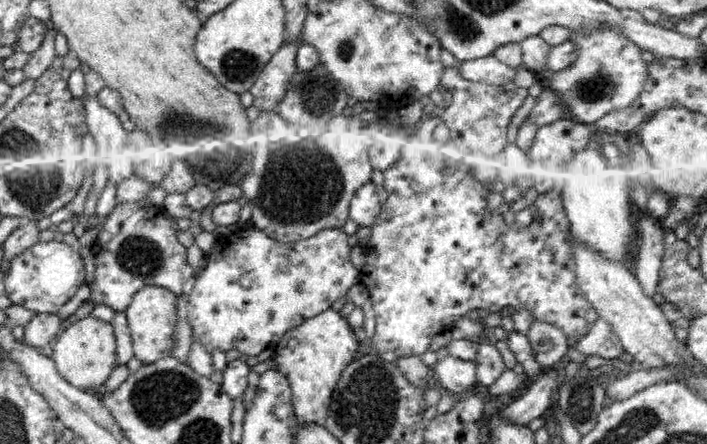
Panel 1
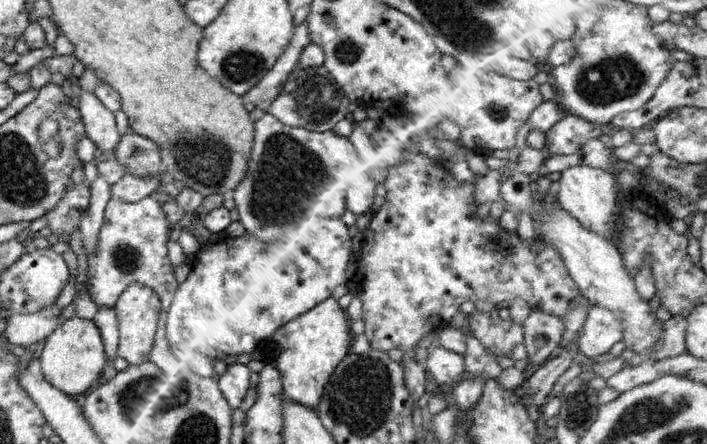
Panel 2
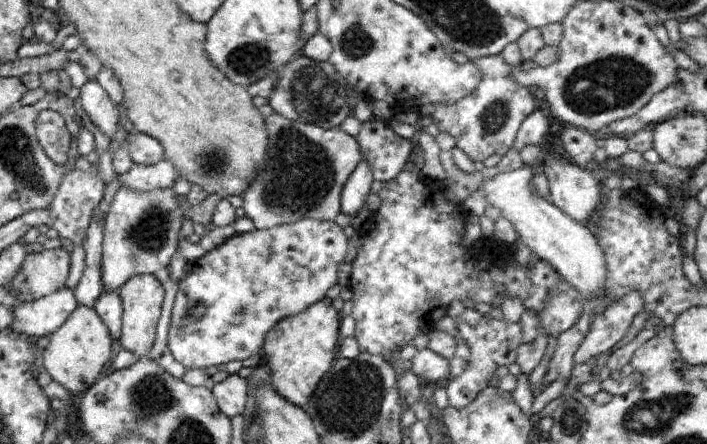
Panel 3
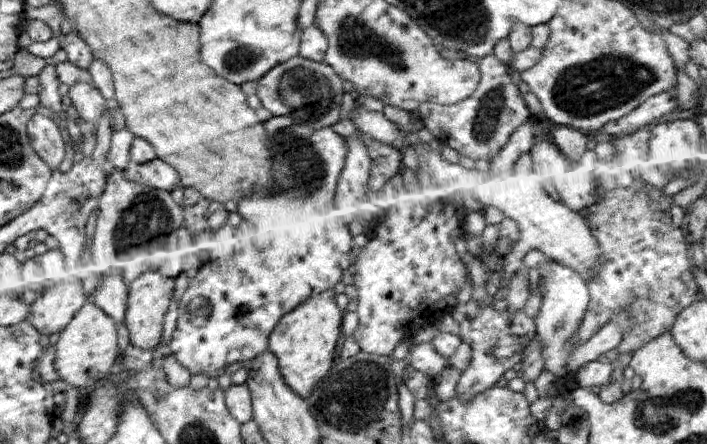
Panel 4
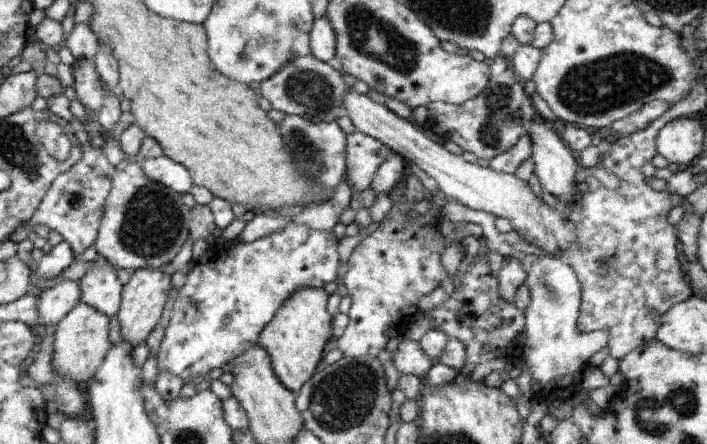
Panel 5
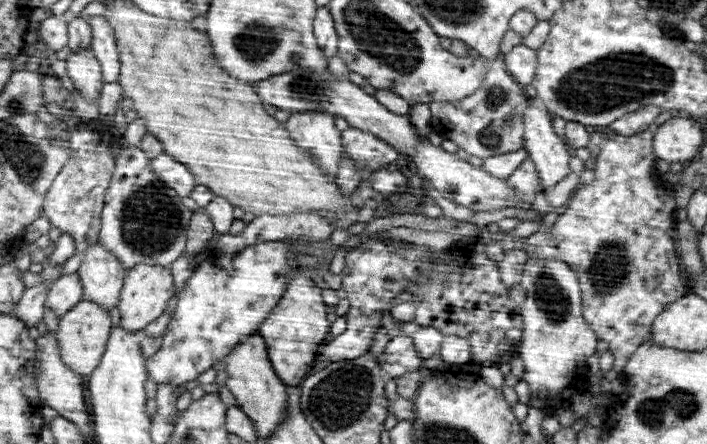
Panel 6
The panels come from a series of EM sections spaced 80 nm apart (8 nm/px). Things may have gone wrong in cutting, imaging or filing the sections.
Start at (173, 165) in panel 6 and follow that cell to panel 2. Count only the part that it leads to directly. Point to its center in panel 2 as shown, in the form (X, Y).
(131, 189)

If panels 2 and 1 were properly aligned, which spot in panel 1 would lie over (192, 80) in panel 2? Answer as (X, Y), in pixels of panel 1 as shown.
(191, 75)

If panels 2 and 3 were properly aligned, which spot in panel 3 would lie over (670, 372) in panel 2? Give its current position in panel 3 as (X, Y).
(665, 377)

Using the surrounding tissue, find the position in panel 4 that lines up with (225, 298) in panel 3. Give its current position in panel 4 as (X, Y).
(232, 297)

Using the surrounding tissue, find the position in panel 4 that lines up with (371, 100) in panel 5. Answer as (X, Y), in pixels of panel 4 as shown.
(364, 101)

